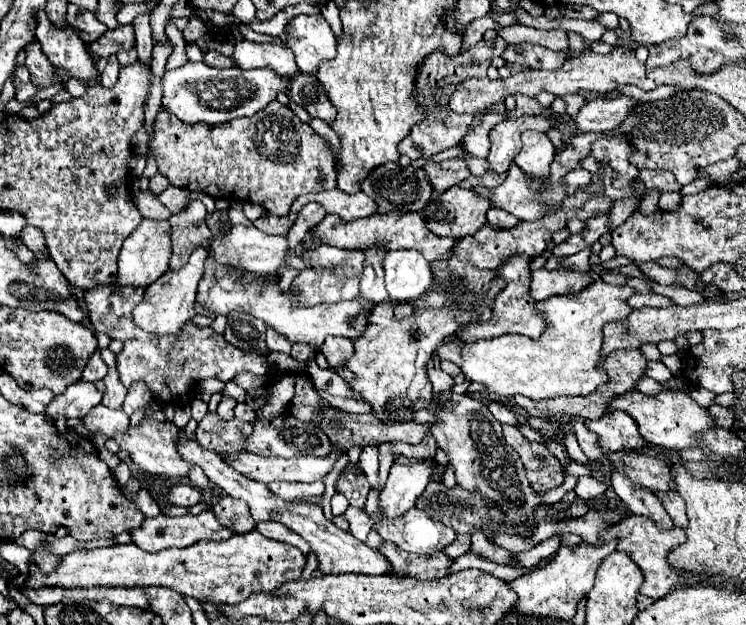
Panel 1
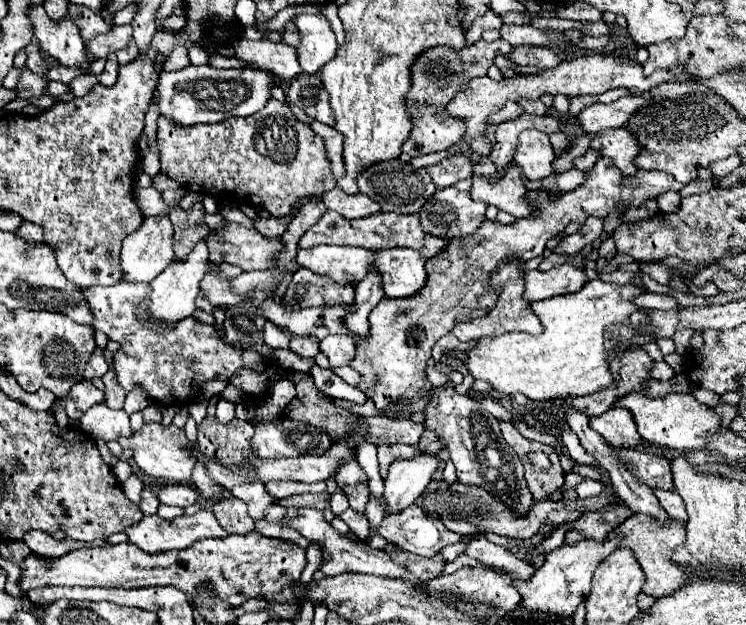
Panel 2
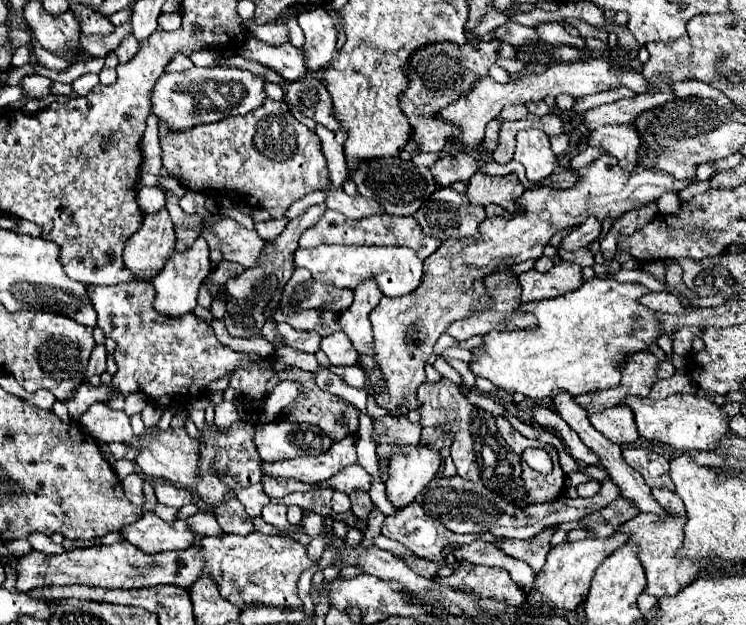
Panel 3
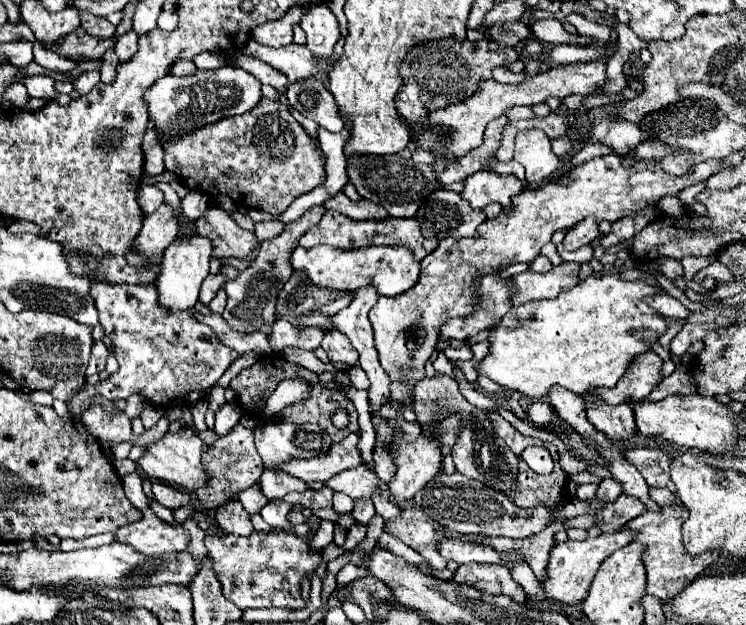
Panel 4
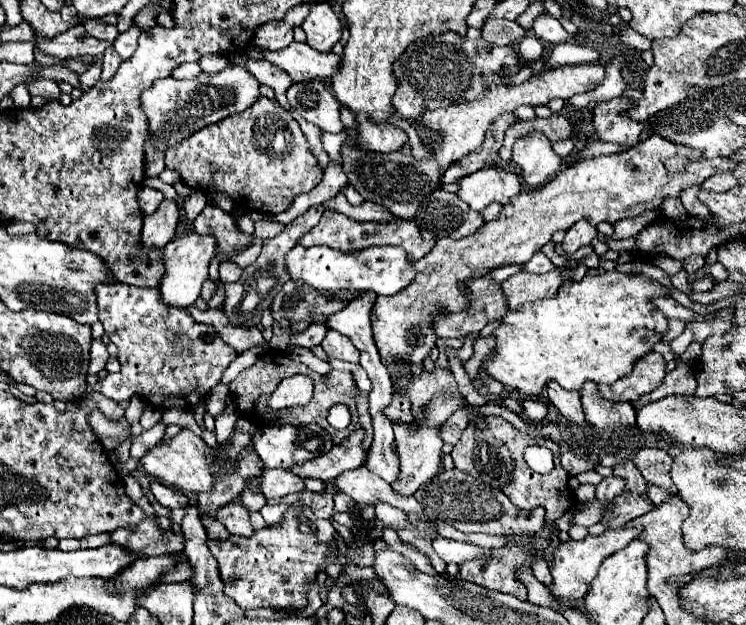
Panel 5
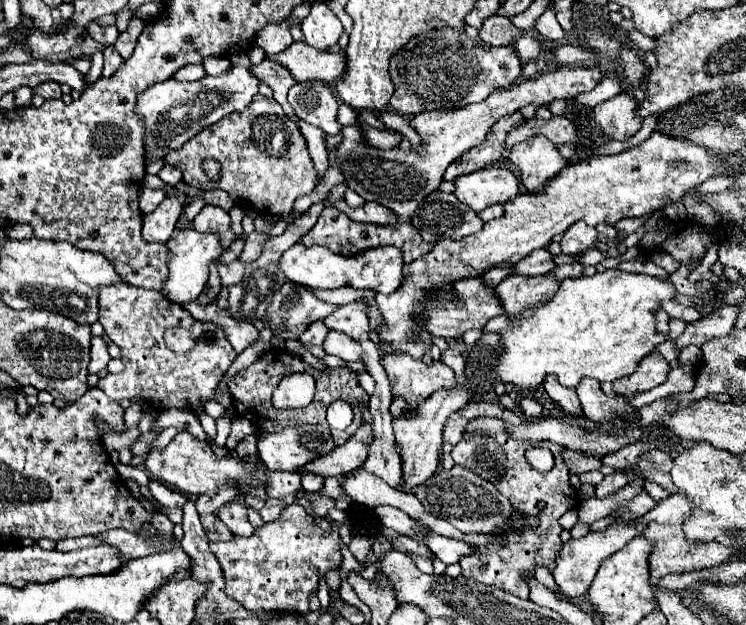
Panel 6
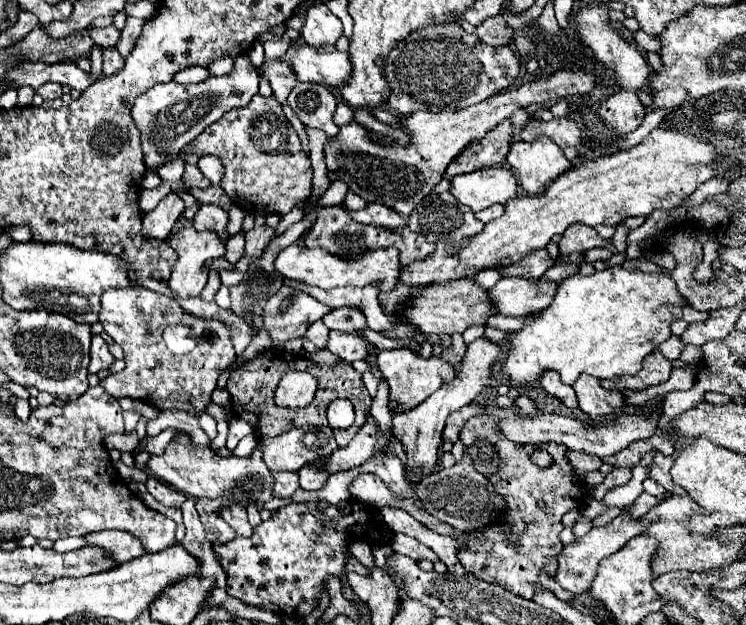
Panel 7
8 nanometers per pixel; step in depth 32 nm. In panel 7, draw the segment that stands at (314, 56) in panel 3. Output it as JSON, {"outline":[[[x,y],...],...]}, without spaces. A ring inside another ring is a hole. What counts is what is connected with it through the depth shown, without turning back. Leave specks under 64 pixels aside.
{"outline":[[[324,2],[310,6],[302,28],[302,38],[306,40],[306,44],[314,48],[336,44],[340,36],[342,36],[342,22],[338,20],[338,16],[334,16]]]}

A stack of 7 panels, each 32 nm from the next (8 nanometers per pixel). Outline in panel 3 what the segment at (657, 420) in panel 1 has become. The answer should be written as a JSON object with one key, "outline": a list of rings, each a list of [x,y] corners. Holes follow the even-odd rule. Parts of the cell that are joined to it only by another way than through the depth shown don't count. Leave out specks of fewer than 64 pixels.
{"outline":[[[672,394],[664,400],[628,396],[622,400],[622,404],[634,412],[636,426],[642,428],[642,438],[662,442],[678,450],[714,450],[716,442],[720,442],[720,438],[730,430],[730,418],[724,414],[724,410],[694,394]]]}

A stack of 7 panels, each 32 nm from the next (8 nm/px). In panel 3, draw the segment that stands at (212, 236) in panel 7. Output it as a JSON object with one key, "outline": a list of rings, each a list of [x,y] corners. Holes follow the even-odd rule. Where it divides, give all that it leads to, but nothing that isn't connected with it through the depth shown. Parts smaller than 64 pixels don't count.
{"outline":[[[204,238],[196,240],[196,244],[192,244],[192,248],[188,248],[188,252],[172,254],[172,260],[168,260],[168,264],[164,266],[164,272],[160,272],[160,276],[156,276],[156,280],[150,282],[156,290],[152,308],[158,314],[162,314],[166,318],[178,318],[178,316],[190,314],[196,308],[196,296],[198,296],[200,284],[210,272],[208,256],[210,256],[210,252],[208,252],[208,244]]]}

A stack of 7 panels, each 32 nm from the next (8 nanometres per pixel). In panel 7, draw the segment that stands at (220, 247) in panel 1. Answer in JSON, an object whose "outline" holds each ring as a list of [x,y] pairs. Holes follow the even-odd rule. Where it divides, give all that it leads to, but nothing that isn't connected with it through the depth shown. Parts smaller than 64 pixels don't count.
{"outline":[[[204,204],[204,206],[198,210],[198,214],[194,216],[192,224],[194,224],[194,228],[196,228],[198,232],[202,232],[202,230],[212,230],[212,232],[216,232],[222,242],[226,242],[226,240],[230,238],[228,230],[226,230],[228,214],[226,214],[220,206]]]}

